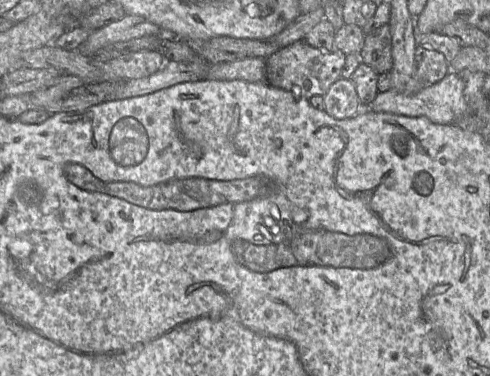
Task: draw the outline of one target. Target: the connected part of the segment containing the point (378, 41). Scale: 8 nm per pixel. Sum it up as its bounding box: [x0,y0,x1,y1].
[358,24,392,74]

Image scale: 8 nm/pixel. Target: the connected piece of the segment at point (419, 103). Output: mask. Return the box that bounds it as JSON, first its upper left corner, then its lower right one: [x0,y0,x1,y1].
[364,71,472,124]

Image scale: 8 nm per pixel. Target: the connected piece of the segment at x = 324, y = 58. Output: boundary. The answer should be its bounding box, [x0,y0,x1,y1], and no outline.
[265,41,346,100]

